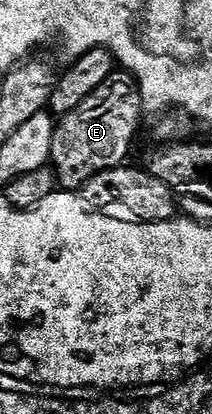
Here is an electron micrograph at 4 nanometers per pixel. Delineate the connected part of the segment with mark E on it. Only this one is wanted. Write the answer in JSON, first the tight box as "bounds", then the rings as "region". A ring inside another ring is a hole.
{"bounds":[51,79,138,191],"region":[[[109,79],[98,87],[91,97],[86,98],[77,109],[63,114],[56,121],[56,130],[52,140],[51,168],[54,170],[56,180],[65,190],[76,191],[84,186],[94,175],[123,166],[128,157],[128,148],[136,137],[136,105],[138,109],[138,89],[131,80],[116,81]]]}

